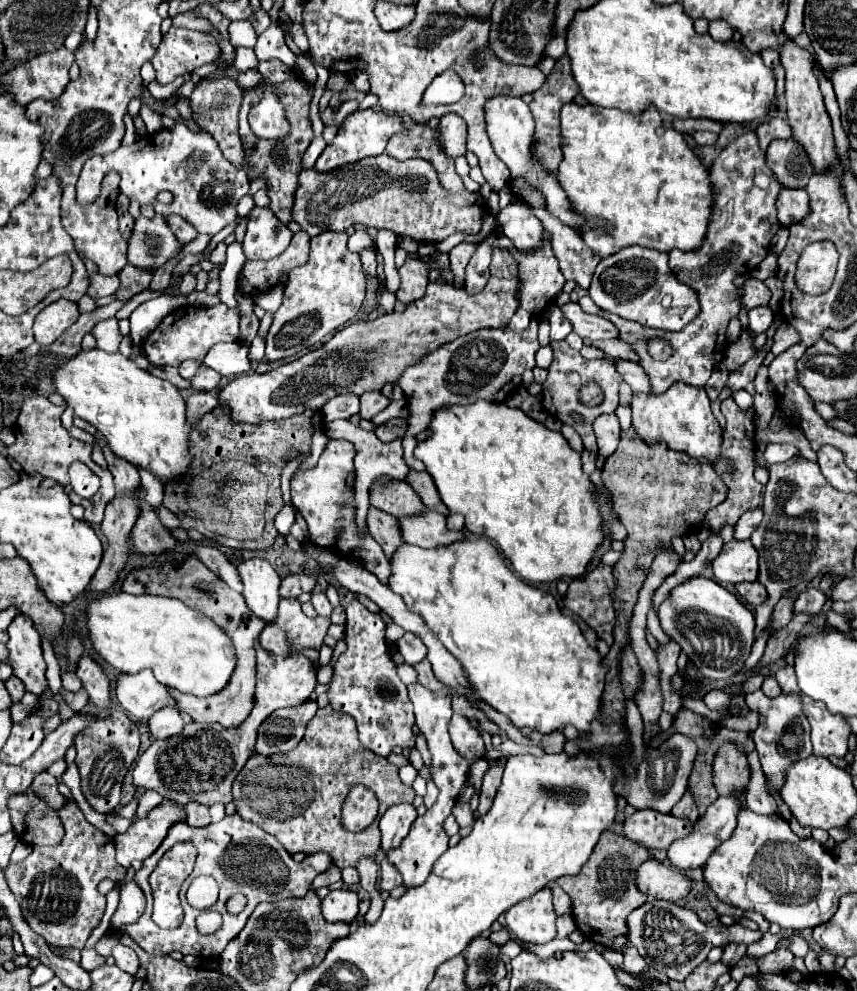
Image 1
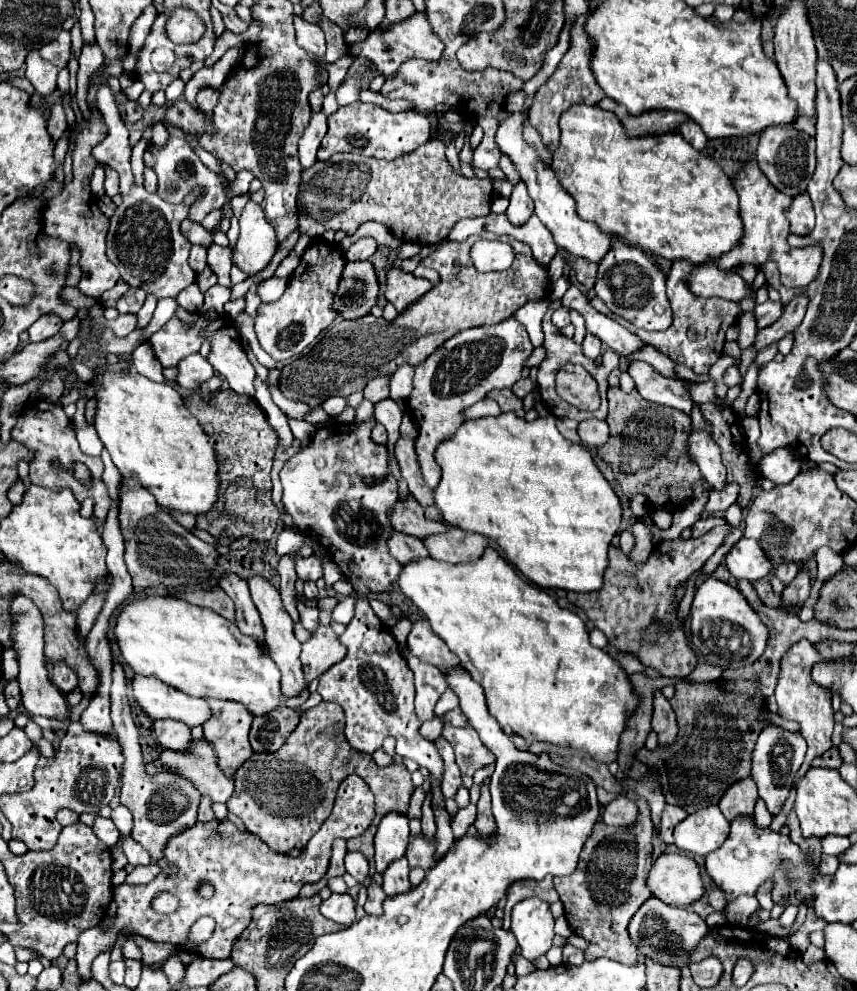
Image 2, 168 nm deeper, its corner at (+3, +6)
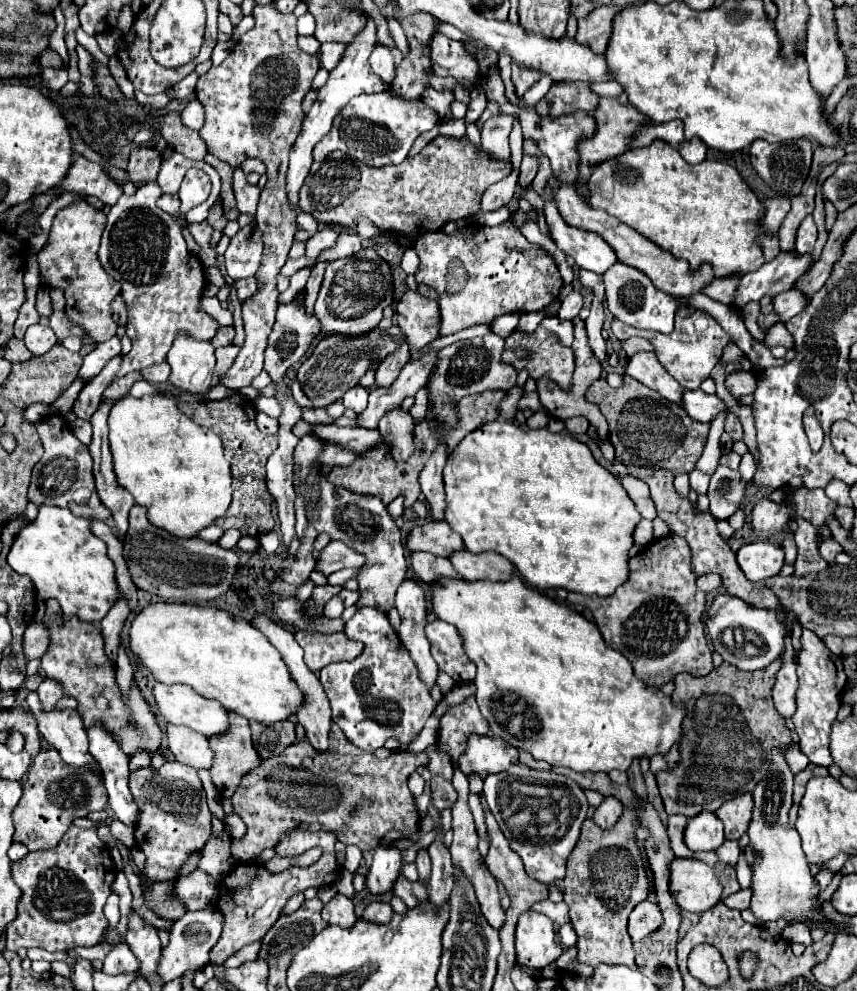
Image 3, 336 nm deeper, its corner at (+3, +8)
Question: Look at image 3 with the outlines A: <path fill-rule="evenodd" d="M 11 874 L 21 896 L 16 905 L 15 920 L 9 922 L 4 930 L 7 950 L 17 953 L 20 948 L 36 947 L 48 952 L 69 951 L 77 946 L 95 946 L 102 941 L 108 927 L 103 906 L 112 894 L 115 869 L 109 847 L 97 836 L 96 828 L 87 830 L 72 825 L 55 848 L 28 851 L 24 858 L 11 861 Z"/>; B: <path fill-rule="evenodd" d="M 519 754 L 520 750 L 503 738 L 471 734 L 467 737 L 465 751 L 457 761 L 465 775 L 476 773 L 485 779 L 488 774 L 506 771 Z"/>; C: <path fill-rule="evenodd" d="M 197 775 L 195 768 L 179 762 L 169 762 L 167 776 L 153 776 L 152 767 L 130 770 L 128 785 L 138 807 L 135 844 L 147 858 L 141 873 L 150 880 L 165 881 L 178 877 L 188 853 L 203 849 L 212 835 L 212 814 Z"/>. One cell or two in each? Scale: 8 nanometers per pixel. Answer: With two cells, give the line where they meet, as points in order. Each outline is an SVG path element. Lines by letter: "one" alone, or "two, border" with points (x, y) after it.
A: one
B: one
C: one

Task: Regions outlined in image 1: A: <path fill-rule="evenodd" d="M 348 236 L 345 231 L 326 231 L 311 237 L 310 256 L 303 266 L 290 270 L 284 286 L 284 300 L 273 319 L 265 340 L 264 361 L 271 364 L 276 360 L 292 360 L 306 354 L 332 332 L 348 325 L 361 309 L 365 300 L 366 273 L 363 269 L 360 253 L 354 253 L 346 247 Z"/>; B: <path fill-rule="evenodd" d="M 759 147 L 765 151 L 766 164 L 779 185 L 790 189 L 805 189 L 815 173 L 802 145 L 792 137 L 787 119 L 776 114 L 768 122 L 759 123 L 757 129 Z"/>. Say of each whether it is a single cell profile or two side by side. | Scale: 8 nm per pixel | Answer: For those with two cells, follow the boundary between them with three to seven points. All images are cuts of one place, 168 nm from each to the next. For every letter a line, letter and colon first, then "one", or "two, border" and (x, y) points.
A: one
B: two, border (791, 137), (772, 139), (765, 151)

